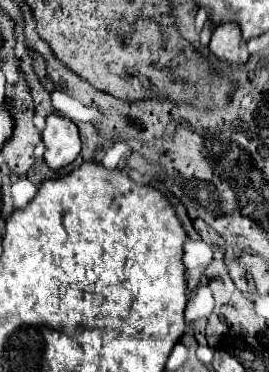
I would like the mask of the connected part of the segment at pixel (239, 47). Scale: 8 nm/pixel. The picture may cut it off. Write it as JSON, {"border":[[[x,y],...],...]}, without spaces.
{"border":[[[237,23],[219,25],[213,31],[209,49],[217,59],[227,61],[229,65],[245,65],[249,59],[247,43],[241,39],[241,29]]]}

